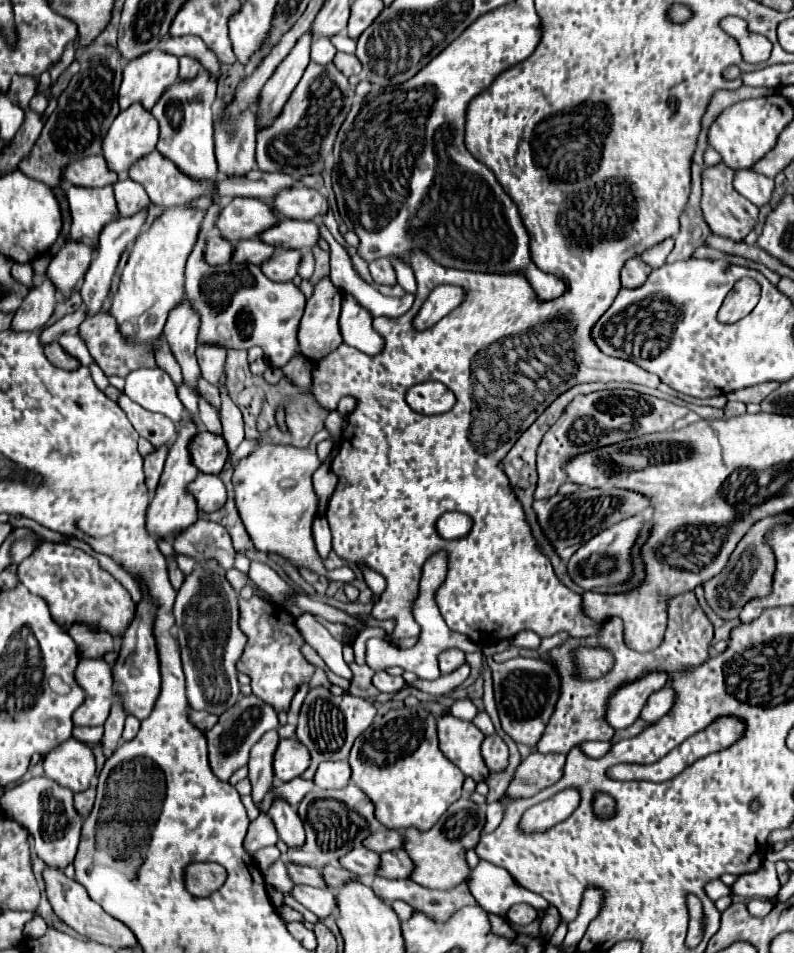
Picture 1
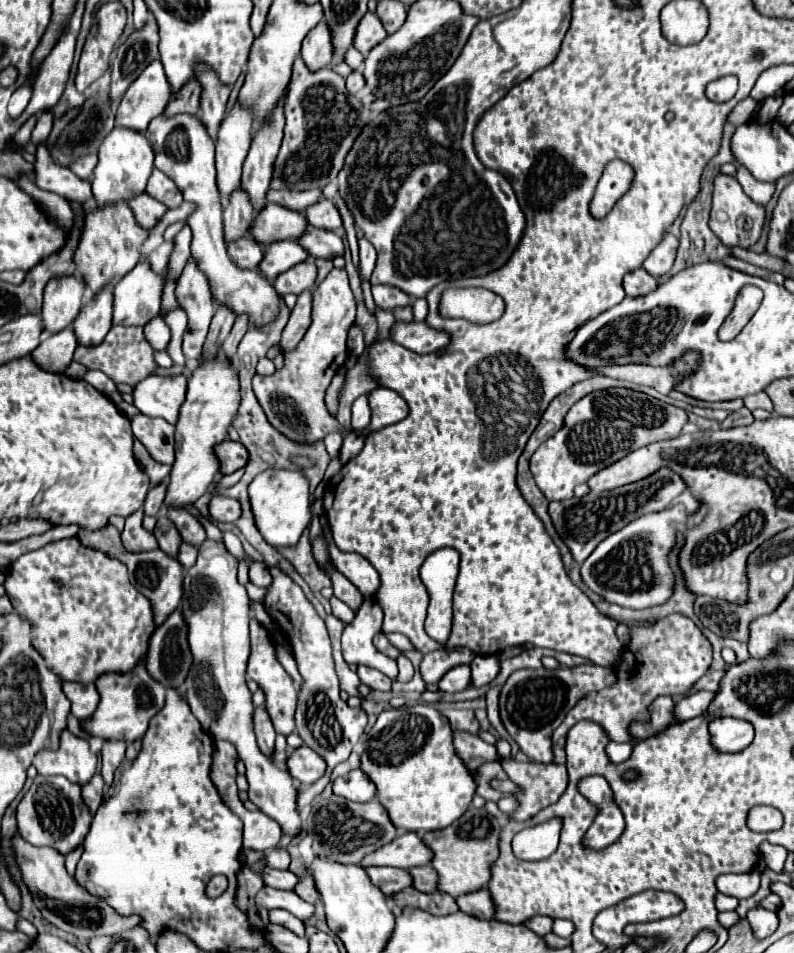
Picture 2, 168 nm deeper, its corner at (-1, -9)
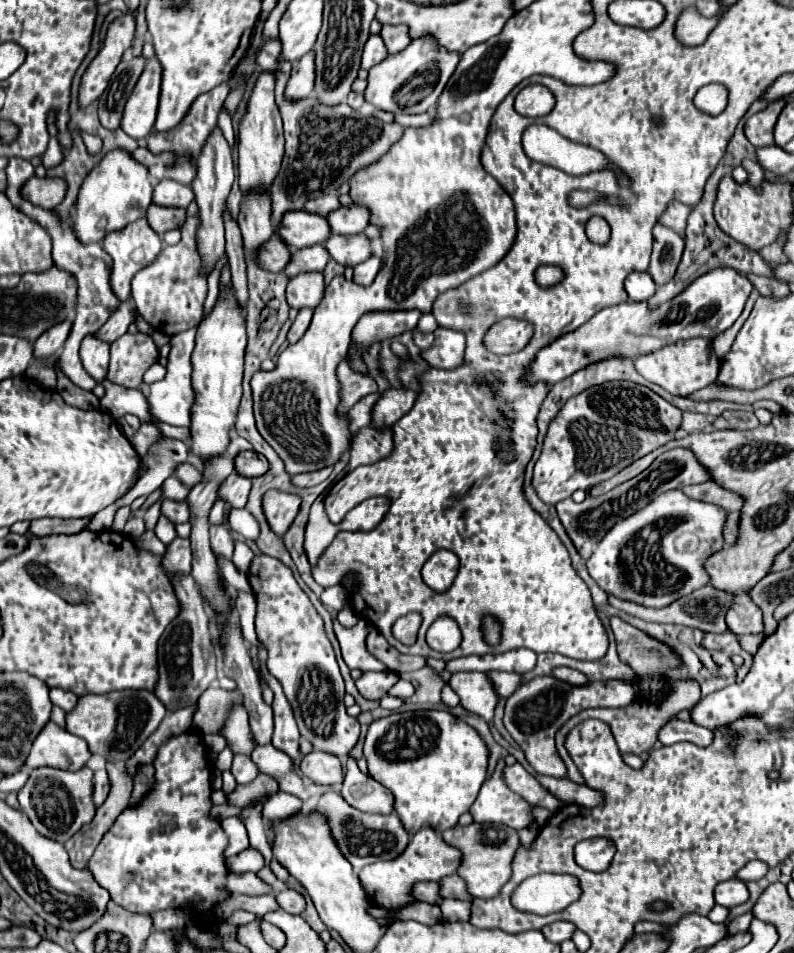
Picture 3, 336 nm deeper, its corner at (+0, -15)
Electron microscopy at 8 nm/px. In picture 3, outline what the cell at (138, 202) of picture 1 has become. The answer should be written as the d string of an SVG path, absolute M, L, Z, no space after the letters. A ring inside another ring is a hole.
M151 204L147 208L147 216L145 218L151 224L151 228L161 236L167 230L181 228L181 224L185 222L185 210L183 208L163 208L163 206Z

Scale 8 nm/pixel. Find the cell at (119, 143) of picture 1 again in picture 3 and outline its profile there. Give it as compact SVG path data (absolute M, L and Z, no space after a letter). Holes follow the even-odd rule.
M125 148L109 150L101 158L101 162L87 174L79 190L73 216L73 230L77 238L85 244L101 242L107 232L121 230L137 218L145 216L145 210L151 204L151 192L153 184L149 180L147 166L139 164Z

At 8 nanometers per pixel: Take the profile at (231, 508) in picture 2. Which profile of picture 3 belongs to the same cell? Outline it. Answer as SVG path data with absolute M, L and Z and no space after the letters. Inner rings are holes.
M233 508L227 520L229 520L231 530L245 536L247 540L255 540L259 536L259 524L245 508Z

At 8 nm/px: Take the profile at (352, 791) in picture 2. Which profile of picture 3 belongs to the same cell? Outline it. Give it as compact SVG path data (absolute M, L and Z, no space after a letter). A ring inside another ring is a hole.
M349 758L345 762L345 780L341 788L341 796L347 804L361 812L389 814L393 812L393 796L387 788L375 782L369 774L363 774L357 768L357 760Z

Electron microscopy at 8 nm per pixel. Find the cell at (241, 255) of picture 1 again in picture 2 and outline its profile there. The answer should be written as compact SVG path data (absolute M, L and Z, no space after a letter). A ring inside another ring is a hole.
M282 240L282 242L274 242L274 244L266 246L266 254L264 254L264 262L260 264L260 270L268 280L274 280L282 272L290 270L292 266L296 266L308 258L310 258L310 254L298 242Z

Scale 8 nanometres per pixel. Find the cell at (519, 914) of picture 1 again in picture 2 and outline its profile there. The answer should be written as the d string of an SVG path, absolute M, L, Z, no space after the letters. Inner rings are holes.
M536 916L536 918L530 918L526 922L526 926L532 932L536 932L538 936L546 936L548 932L552 932L552 918L548 918L548 916Z

